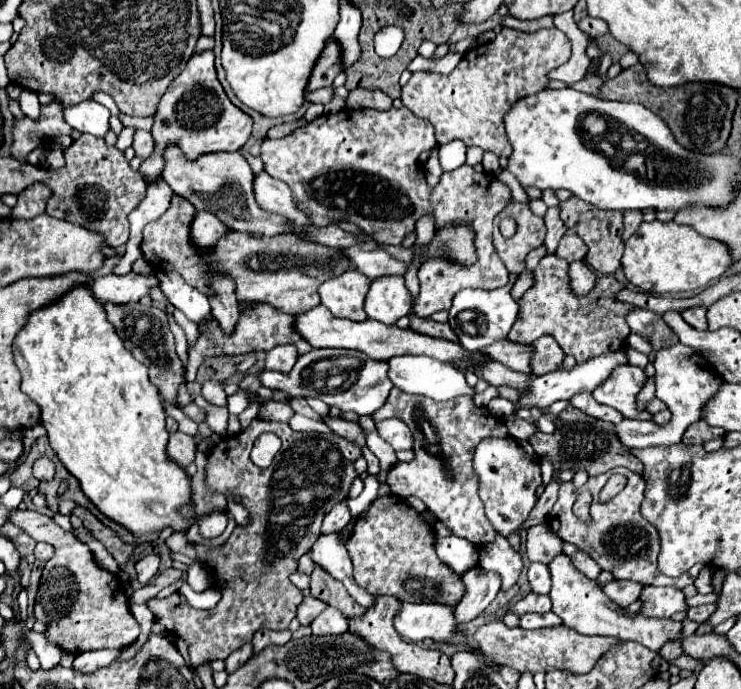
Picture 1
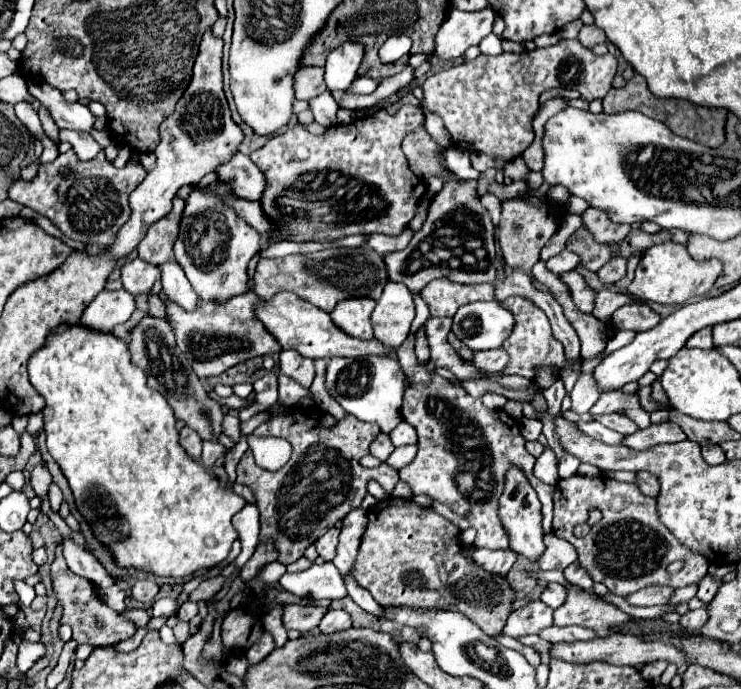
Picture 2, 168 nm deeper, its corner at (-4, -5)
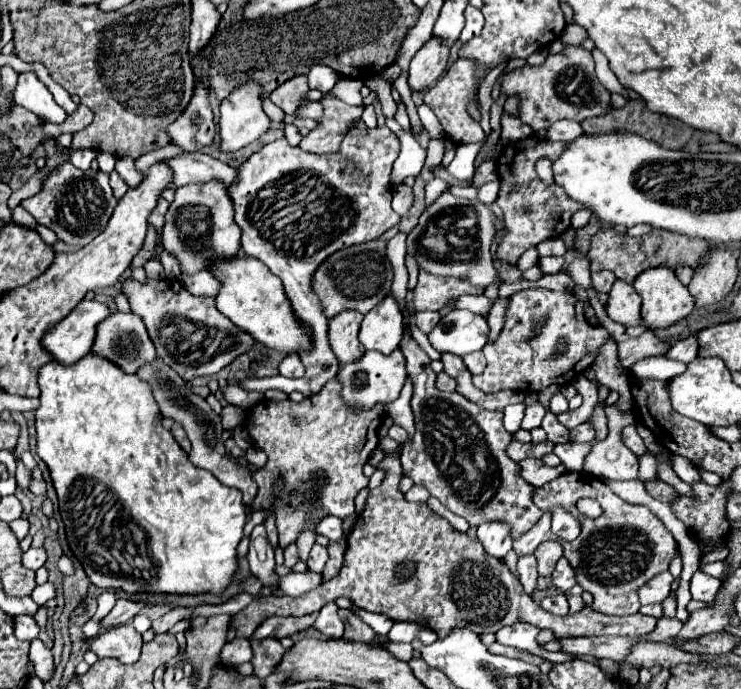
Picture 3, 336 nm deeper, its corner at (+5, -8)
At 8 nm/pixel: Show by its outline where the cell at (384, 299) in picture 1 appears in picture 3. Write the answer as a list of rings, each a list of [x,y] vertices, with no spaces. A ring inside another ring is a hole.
[[[392,295],[368,311],[360,325],[360,343],[366,349],[374,349],[384,355],[392,353],[400,345],[402,335],[402,311]]]

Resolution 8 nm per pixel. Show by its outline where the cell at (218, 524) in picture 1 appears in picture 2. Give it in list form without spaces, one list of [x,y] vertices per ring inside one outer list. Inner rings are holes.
[[[59,326],[53,334],[49,334],[45,348],[41,348],[39,352],[35,352],[29,360],[29,380],[35,386],[35,390],[45,398],[45,408],[43,408],[43,418],[45,418],[45,434],[47,434],[47,450],[49,454],[55,458],[55,462],[61,466],[73,496],[75,496],[75,504],[77,510],[81,512],[81,516],[89,522],[89,526],[93,528],[93,534],[97,536],[97,540],[109,550],[109,554],[113,556],[115,564],[119,568],[133,568],[145,574],[153,574],[153,576],[171,576],[171,578],[185,578],[195,574],[197,570],[203,568],[213,568],[219,562],[223,562],[229,552],[233,542],[237,540],[237,530],[231,524],[231,518],[245,506],[245,498],[237,496],[235,492],[227,490],[213,474],[209,474],[199,462],[195,462],[191,456],[187,456],[187,452],[181,448],[179,444],[179,432],[175,428],[175,416],[171,406],[165,402],[165,398],[147,386],[147,378],[145,372],[137,366],[133,366],[131,362],[131,354],[125,342],[121,342],[119,338],[113,338],[113,334],[101,334],[95,330],[85,330],[83,326]]]

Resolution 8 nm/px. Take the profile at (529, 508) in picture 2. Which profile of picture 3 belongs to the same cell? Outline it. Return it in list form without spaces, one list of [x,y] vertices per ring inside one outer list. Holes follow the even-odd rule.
[[[522,555],[518,557],[518,579],[524,587],[524,591],[528,595],[532,595],[536,591],[536,579],[538,579],[538,573],[536,573],[536,557],[534,555]]]

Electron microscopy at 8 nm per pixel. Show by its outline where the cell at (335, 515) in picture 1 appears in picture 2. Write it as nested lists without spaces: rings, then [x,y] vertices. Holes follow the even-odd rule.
[[[331,528],[331,530],[327,530],[327,532],[315,542],[319,556],[321,556],[323,560],[327,560],[327,562],[331,562],[331,560],[335,558],[335,552],[337,552],[337,536],[339,536],[339,528]]]

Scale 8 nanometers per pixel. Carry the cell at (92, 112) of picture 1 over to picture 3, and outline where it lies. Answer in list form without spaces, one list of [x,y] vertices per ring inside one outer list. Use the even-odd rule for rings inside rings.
[[[20,73],[14,101],[46,123],[64,123],[68,113],[54,101],[48,87],[34,73]]]

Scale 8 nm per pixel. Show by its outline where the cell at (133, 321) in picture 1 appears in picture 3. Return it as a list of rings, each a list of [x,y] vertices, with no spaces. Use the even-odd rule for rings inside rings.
[[[156,357],[156,361],[150,361],[148,365],[142,365],[136,371],[136,377],[144,379],[154,393],[156,403],[160,405],[160,411],[164,413],[164,417],[174,419],[176,423],[180,423],[192,443],[192,451],[190,451],[190,461],[196,467],[202,467],[206,471],[210,471],[214,477],[218,477],[226,487],[236,487],[238,491],[242,491],[244,495],[244,503],[250,505],[254,495],[256,495],[256,483],[252,481],[252,477],[248,475],[246,469],[238,467],[236,461],[232,457],[228,457],[224,453],[224,439],[222,439],[222,421],[220,415],[212,411],[212,407],[206,403],[204,397],[192,393],[192,389],[188,387],[188,381],[184,381],[172,367],[164,365],[164,361],[160,361],[160,357]]]

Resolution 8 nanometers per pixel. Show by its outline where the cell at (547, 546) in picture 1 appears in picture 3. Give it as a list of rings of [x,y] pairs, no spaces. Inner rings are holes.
[[[546,541],[536,549],[534,557],[538,559],[538,575],[550,577],[556,567],[556,561],[562,557],[562,545],[558,541]]]

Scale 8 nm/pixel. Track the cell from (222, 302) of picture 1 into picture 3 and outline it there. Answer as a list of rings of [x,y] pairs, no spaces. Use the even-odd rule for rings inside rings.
[[[220,181],[190,183],[176,189],[176,199],[170,203],[162,231],[164,249],[174,255],[184,275],[194,275],[218,259],[232,259],[240,253],[240,227],[234,221],[232,199]]]

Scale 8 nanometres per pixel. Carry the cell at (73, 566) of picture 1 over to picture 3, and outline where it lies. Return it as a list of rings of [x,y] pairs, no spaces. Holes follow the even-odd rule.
[[[126,623],[110,627],[94,639],[86,639],[84,643],[98,657],[118,657],[122,663],[134,663],[140,657],[144,641],[142,635],[130,623]]]

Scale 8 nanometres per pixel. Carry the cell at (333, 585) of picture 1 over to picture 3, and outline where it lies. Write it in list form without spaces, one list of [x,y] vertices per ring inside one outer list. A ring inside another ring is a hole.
[[[348,611],[344,621],[346,621],[346,625],[344,625],[346,627],[344,629],[344,639],[352,639],[352,641],[360,641],[360,643],[374,641],[374,637],[376,637],[374,629],[370,625],[366,625],[358,615]]]

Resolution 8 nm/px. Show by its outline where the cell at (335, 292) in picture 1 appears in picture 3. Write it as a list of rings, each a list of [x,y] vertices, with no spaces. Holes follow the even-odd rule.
[[[346,309],[344,313],[332,317],[328,323],[328,341],[340,363],[352,363],[366,351],[358,339],[360,321],[362,313]]]

